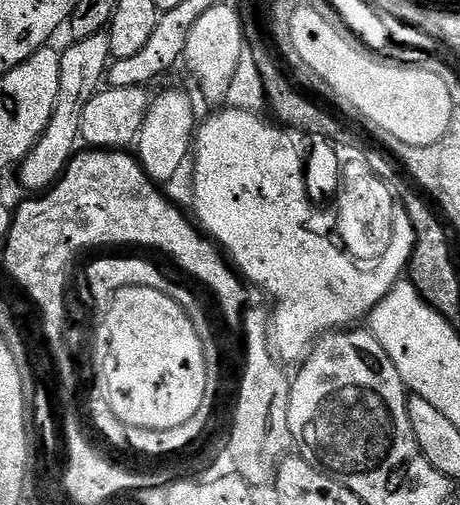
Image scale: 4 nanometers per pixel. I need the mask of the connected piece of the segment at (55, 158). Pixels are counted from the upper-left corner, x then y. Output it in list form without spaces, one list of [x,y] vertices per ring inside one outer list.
[[[108,35],[92,36],[86,40],[70,43],[69,49],[61,52],[59,66],[59,98],[53,111],[51,122],[47,126],[39,143],[25,155],[19,165],[21,184],[29,194],[44,194],[65,175],[79,148],[81,127],[83,126],[83,110],[95,93],[101,91],[107,69],[111,63],[109,55]]]

